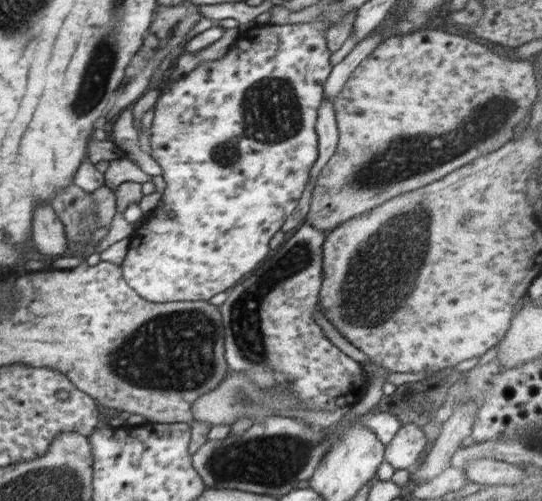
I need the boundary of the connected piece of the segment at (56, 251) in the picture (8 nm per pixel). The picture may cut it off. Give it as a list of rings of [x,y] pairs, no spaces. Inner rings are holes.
[[[45,203],[35,211],[32,231],[32,241],[35,241],[40,253],[54,258],[67,255],[66,230],[51,203]]]

